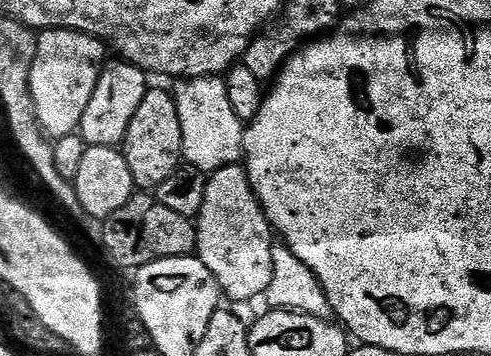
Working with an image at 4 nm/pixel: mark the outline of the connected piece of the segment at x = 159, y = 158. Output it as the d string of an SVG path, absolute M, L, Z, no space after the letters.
M146 90L143 101L139 101L139 109L135 109L135 117L131 117L131 125L127 125L123 154L134 188L145 193L163 185L163 181L167 181L167 177L171 177L171 173L175 173L182 166L181 126L173 96L168 90Z

